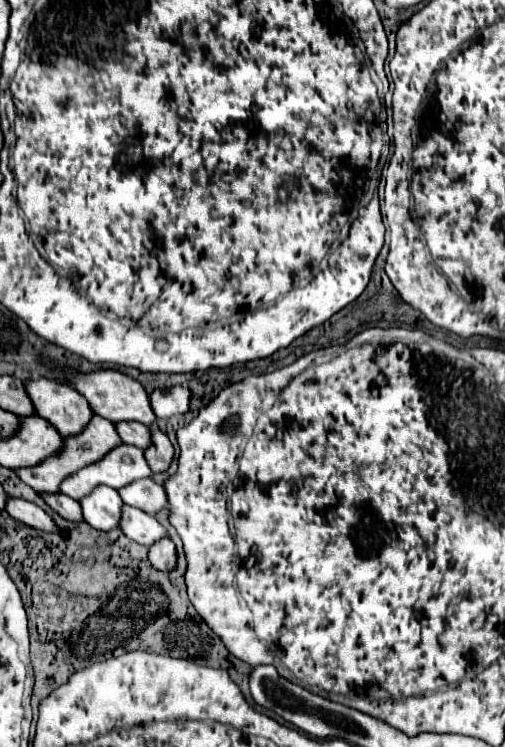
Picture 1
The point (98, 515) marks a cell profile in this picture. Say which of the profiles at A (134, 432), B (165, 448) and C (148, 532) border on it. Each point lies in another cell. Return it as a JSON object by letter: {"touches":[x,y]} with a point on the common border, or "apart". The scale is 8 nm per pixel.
{"A":"apart","B":"apart","C":{"touches":[118,515]}}

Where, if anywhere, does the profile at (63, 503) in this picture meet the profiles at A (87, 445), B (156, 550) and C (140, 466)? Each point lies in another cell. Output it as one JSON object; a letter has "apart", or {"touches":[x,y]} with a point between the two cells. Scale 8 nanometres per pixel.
{"A":{"touches":[49,492]},"B":"apart","C":{"touches":[68,495]}}

